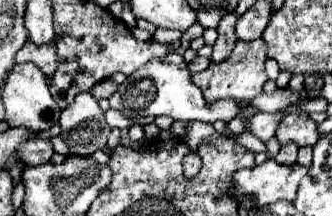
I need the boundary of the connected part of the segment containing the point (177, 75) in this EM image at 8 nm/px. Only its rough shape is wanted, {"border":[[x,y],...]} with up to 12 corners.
{"border":[[170,53],[134,71],[108,101],[130,119],[228,123],[230,101],[208,107],[186,61]]}

